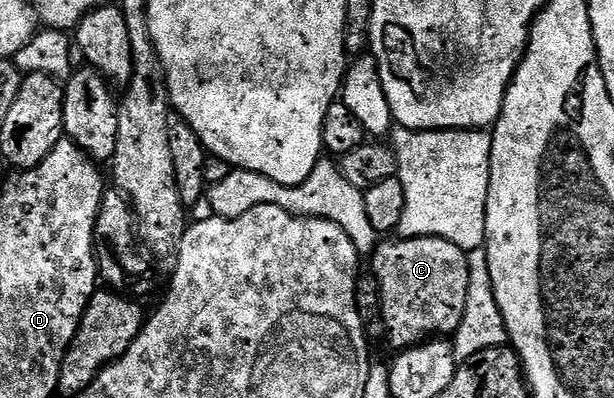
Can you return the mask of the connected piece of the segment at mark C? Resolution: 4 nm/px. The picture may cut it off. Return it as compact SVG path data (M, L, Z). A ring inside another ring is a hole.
M438 237L385 239L372 254L373 273L381 288L381 321L394 350L411 349L430 339L445 339L457 332L467 304L466 250Z

